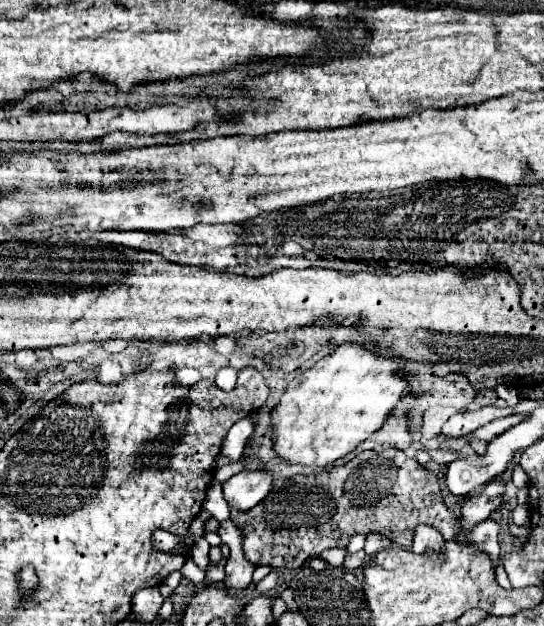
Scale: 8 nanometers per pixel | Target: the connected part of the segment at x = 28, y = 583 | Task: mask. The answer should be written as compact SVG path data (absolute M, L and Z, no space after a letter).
M26 566L20 570L20 584L22 584L22 590L34 590L36 584L38 584L38 578L34 574L34 568L32 566Z

